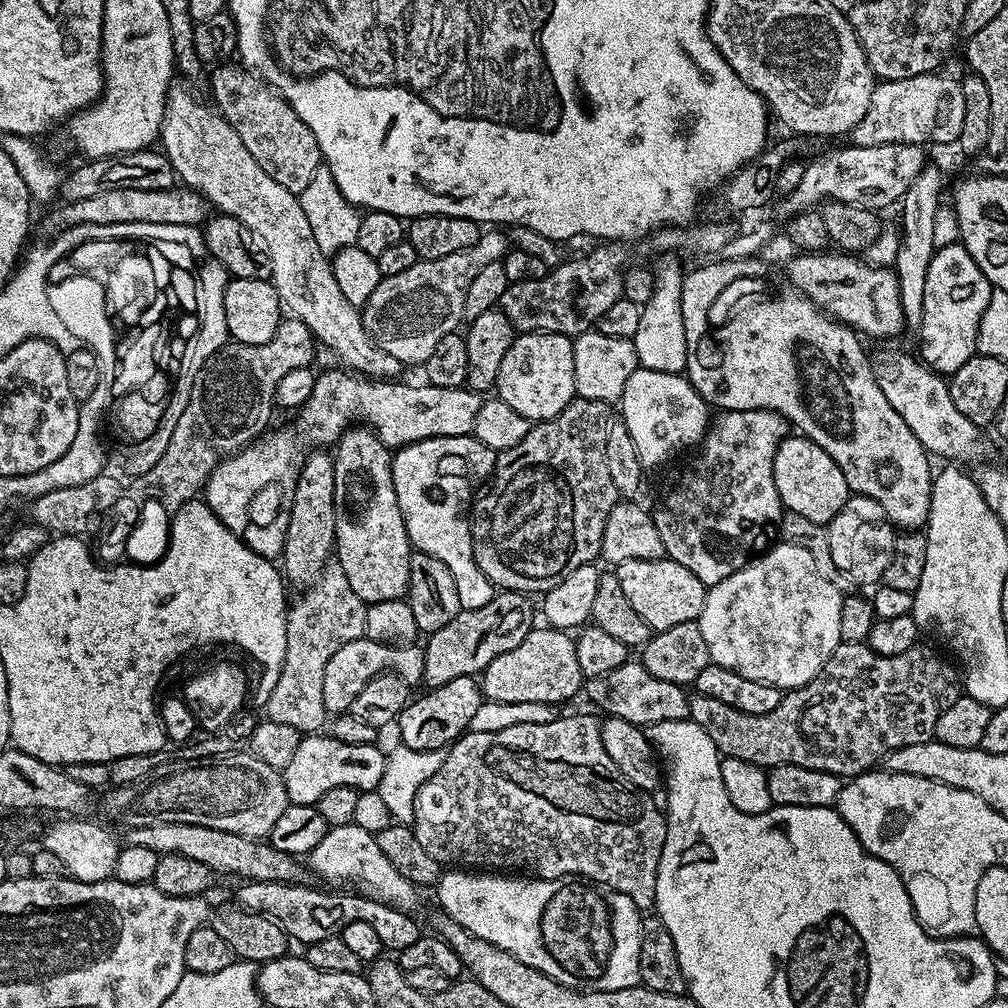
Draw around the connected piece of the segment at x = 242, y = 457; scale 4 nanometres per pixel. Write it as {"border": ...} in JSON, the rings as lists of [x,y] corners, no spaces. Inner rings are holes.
{"border":[[[271,432],[261,435],[235,456],[227,456],[208,475],[202,499],[230,531],[237,533],[248,548],[254,550],[254,554],[275,561],[284,550],[287,511],[292,506],[292,489],[300,477],[305,453],[296,452],[286,433]]]}

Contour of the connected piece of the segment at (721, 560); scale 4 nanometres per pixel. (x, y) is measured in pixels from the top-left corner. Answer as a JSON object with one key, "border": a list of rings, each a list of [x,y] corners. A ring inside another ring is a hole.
{"border":[[[727,410],[721,411],[720,416],[711,421],[707,432],[704,433],[703,440],[698,445],[696,457],[692,460],[692,468],[688,468],[680,476],[680,481],[669,490],[664,496],[664,509],[659,513],[655,513],[654,519],[658,526],[658,534],[662,538],[665,557],[674,562],[678,562],[682,566],[686,566],[686,570],[690,570],[690,574],[694,574],[694,578],[701,580],[706,586],[711,586],[722,582],[722,578],[730,578],[730,574],[734,574],[738,570],[742,570],[749,560],[753,559],[757,550],[763,549],[769,543],[768,527],[779,525],[780,517],[784,515],[786,509],[780,503],[780,495],[778,494],[778,486],[774,486],[774,454],[778,450],[780,443],[784,441],[784,437],[789,435],[790,425],[788,419],[782,414],[771,412],[770,410]]]}

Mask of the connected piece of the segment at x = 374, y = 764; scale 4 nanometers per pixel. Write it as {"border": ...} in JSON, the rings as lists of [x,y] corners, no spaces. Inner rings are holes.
{"border":[[[308,734],[298,744],[297,753],[290,758],[290,762],[282,770],[284,785],[289,803],[298,805],[315,804],[322,794],[332,790],[335,786],[350,786],[356,791],[375,791],[385,773],[387,760],[385,749],[376,744],[350,744],[334,739],[330,734]]]}

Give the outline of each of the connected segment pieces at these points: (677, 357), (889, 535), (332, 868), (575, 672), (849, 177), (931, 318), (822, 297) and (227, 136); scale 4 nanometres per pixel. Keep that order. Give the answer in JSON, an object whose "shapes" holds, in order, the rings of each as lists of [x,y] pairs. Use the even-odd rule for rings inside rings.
{"shapes":[[[[664,264],[654,272],[652,296],[642,307],[642,322],[638,334],[631,340],[636,347],[640,367],[663,372],[683,373],[688,366],[688,347],[686,346],[686,326],[682,322],[680,295],[684,285],[685,269],[676,264]]],[[[849,495],[846,506],[826,526],[830,538],[830,556],[852,583],[877,585],[892,561],[896,545],[896,528],[882,506],[872,498]]],[[[343,824],[337,828],[329,827],[328,833],[310,850],[306,857],[306,864],[312,868],[324,880],[345,880],[348,884],[357,884],[357,889],[365,890],[373,900],[381,904],[388,904],[400,912],[415,913],[420,904],[420,896],[417,885],[411,884],[394,866],[390,866],[386,854],[382,854],[373,833],[362,830],[357,824]],[[312,867],[312,868],[311,868]],[[366,888],[366,889],[364,889]]],[[[536,626],[514,650],[494,658],[484,669],[478,683],[484,700],[561,706],[567,700],[574,699],[579,692],[581,695],[586,678],[582,674],[582,666],[578,664],[575,639],[567,631]]],[[[919,144],[847,147],[818,157],[812,165],[809,163],[802,174],[802,182],[798,182],[798,187],[789,196],[780,196],[771,205],[773,214],[781,222],[792,220],[803,212],[819,209],[821,204],[831,199],[873,210],[888,208],[892,203],[895,205],[903,199],[907,188],[926,163],[925,149]]],[[[957,242],[935,249],[926,272],[922,320],[918,329],[918,356],[932,371],[945,378],[951,377],[952,373],[958,370],[958,366],[970,362],[970,358],[977,355],[978,326],[982,314],[986,314],[986,306],[993,291],[992,283],[988,281],[986,274],[982,274],[978,262],[970,258],[963,244]]],[[[804,252],[796,255],[786,266],[788,280],[792,283],[789,285],[805,296],[809,305],[822,309],[833,320],[839,320],[865,337],[896,336],[905,331],[899,282],[891,267],[876,267],[850,254],[826,255]]],[[[173,87],[168,93],[168,105],[164,108],[164,124],[158,137],[159,147],[172,163],[179,183],[185,188],[192,188],[208,201],[213,209],[219,210],[225,216],[232,216],[242,226],[249,228],[264,245],[268,261],[272,263],[272,285],[280,298],[280,303],[288,308],[293,317],[302,322],[312,331],[313,337],[320,340],[338,356],[347,369],[374,380],[395,381],[400,371],[405,371],[406,365],[398,358],[386,354],[372,340],[372,336],[364,328],[361,313],[350,302],[346,302],[346,294],[342,294],[329,257],[318,250],[318,241],[314,239],[314,230],[310,230],[310,222],[306,222],[306,213],[302,211],[297,193],[286,190],[286,186],[278,186],[258,162],[254,162],[250,150],[242,146],[242,138],[227,124],[219,111],[207,108],[200,100],[195,100],[184,88]]]]}

